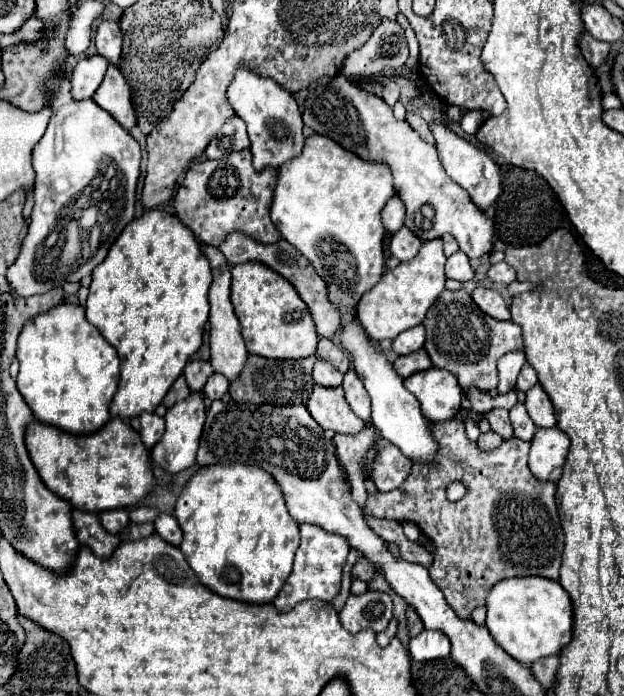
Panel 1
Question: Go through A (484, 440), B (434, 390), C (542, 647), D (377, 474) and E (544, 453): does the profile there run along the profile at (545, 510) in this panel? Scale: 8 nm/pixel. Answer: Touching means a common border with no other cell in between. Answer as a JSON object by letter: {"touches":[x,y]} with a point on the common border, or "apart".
{"A":{"touches":[491,451]},"B":{"touches":[444,420]},"C":{"touches":[515,577]},"D":{"touches":[401,483]},"E":{"touches":[533,472]}}

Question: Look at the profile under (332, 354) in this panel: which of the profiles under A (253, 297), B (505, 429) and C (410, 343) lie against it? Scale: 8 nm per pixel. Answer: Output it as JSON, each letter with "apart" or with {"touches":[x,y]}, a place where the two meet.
{"A":{"touches":[316,346]},"B":"apart","C":"apart"}

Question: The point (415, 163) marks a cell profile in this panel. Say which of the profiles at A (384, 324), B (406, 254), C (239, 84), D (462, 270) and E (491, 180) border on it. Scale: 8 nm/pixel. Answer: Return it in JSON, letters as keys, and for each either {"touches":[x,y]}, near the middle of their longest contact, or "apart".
{"A":{"touches":[433,238]},"B":{"touches":[414,233]},"C":{"touches":[301,114]},"D":{"touches":[465,254]},"E":{"touches":[455,181]}}

